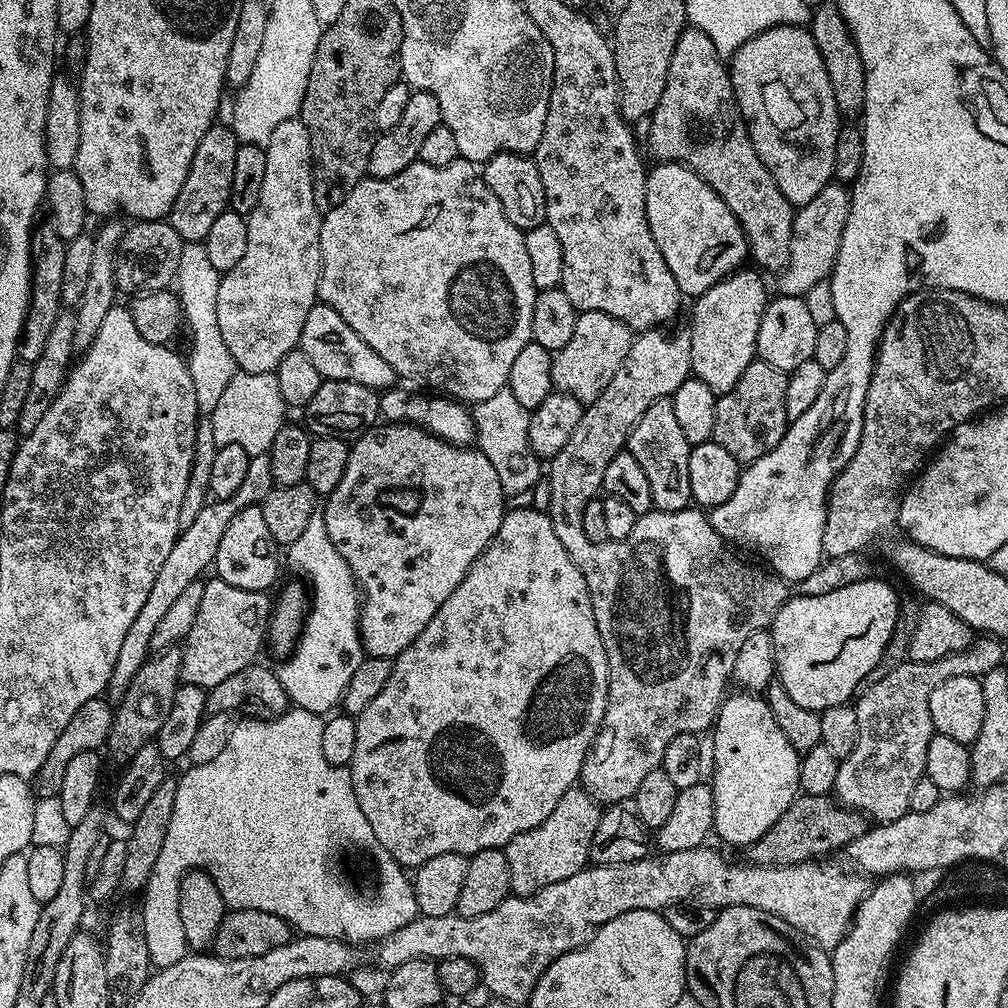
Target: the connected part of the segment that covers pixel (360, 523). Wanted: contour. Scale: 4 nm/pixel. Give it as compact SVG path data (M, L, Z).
M384 422L373 426L367 432L355 437L354 443L349 447L350 462L346 462L346 474L342 474L342 482L334 486L334 490L323 501L322 511L326 522L326 534L330 534L330 542L334 542L334 550L342 554L350 574L356 579L357 589L362 597L360 602L360 644L368 656L387 656L395 658L422 630L426 630L426 622L438 614L442 602L458 590L458 582L466 578L466 570L492 543L494 534L498 534L498 526L502 526L502 518L506 511L506 497L502 482L498 482L498 474L494 466L490 466L490 458L472 446L447 444L445 440L438 439L425 428L416 424L397 424Z

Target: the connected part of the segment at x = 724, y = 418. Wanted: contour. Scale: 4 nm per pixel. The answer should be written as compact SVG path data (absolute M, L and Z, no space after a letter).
M753 360L736 385L717 399L712 439L741 462L757 460L762 454L774 450L774 446L782 442L790 423L786 414L787 385L787 372L778 370L778 366L770 366L765 360Z

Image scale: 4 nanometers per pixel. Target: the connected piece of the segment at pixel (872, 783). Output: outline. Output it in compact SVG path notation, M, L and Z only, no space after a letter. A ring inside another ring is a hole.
M981 635L973 639L964 651L938 658L938 662L908 660L890 669L881 680L873 679L859 693L854 704L858 714L858 742L852 753L840 761L835 799L843 807L855 808L865 817L882 824L905 816L909 812L914 782L925 776L926 746L930 746L930 738L934 735L930 694L934 694L934 690L941 682L946 682L946 678L979 678L1001 667L1005 661L1004 648L1000 644L1003 643L995 636Z

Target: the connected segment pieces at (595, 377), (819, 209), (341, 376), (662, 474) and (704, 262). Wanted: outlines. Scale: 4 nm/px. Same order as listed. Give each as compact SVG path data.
M582 312L576 317L574 334L566 346L552 357L552 387L578 398L581 404L592 404L610 386L610 378L622 366L634 339L632 329L627 328L618 318L605 312Z
M829 182L810 198L810 202L799 205L795 209L796 217L790 238L790 262L784 271L779 273L779 295L807 297L808 291L815 284L829 279L832 267L838 258L838 250L842 246L842 230L846 226L846 218L850 210L852 193L839 182Z
M318 302L310 314L306 314L298 346L310 357L310 362L314 362L324 380L358 382L377 390L387 390L397 383L398 377L390 362L378 358L378 354L374 354L374 350L370 350L370 346L366 346L366 342L362 342L362 338L358 338L358 334L354 334L354 330L325 304Z
M671 399L659 400L638 418L638 426L628 435L626 450L634 454L638 466L642 466L650 481L650 498L657 512L673 512L693 503L690 490L690 454L692 445L686 442L686 434L678 427Z
M656 162L647 169L646 178L646 218L650 226L650 234L654 234L654 242L658 250L662 250L662 258L666 258L666 266L670 266L670 274L674 274L674 282L678 282L681 293L685 297L701 296L710 286L719 280L725 280L749 259L748 239L730 206L718 198L718 194L692 168L685 164Z

